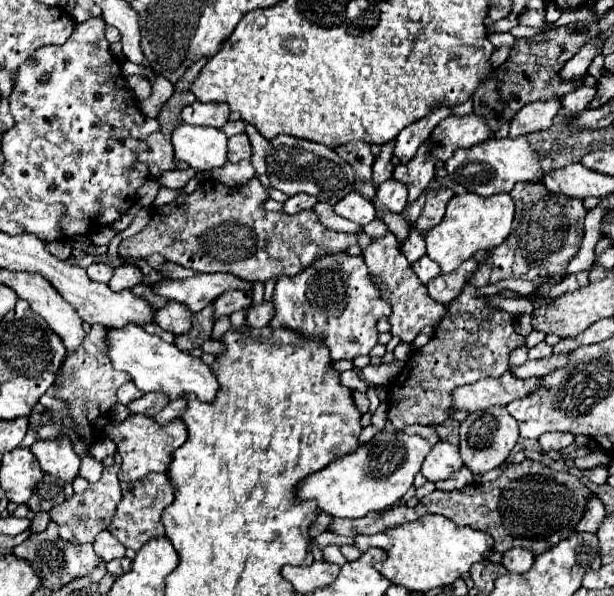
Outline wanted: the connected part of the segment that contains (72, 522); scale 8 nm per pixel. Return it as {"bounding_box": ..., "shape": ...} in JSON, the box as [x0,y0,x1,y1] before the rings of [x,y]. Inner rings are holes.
{"bounding_box":[50,462,120,544],"shape":[[[114,462],[112,466],[106,466],[102,472],[102,478],[94,484],[88,486],[88,490],[84,494],[74,494],[72,498],[64,500],[62,504],[58,504],[56,508],[50,510],[50,518],[52,522],[58,524],[58,532],[60,538],[72,542],[72,544],[86,544],[86,542],[94,542],[96,534],[106,530],[114,518],[114,510],[120,502],[120,480],[118,480],[118,470],[120,464]]]}

